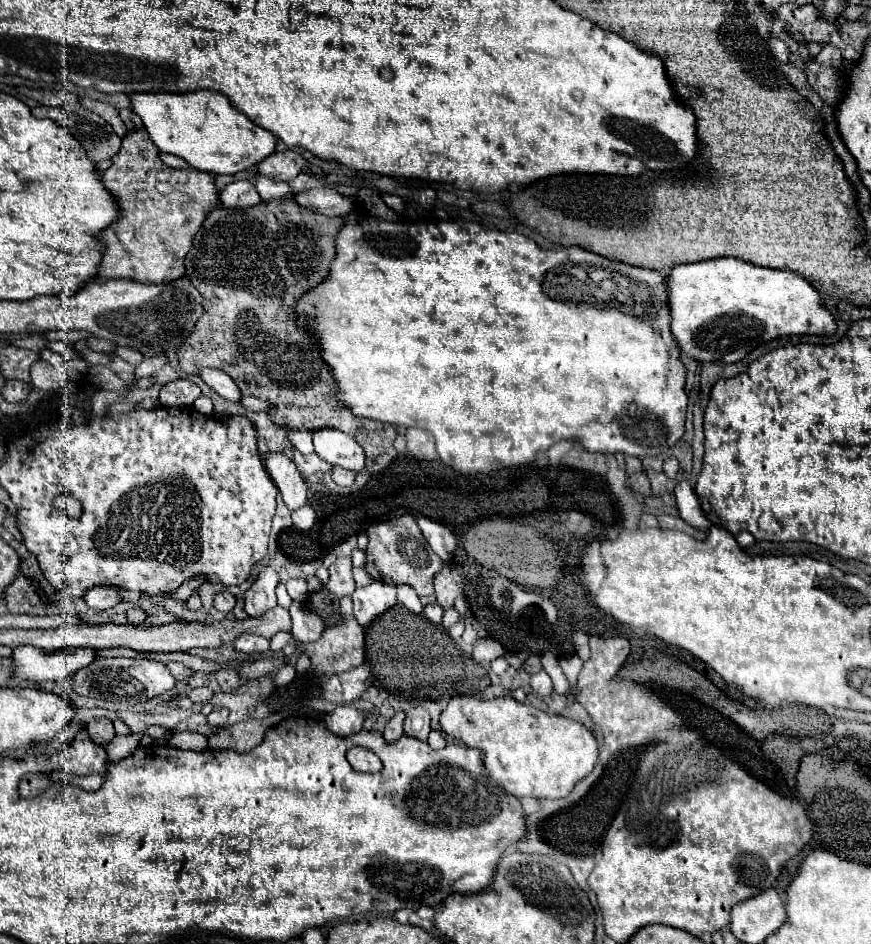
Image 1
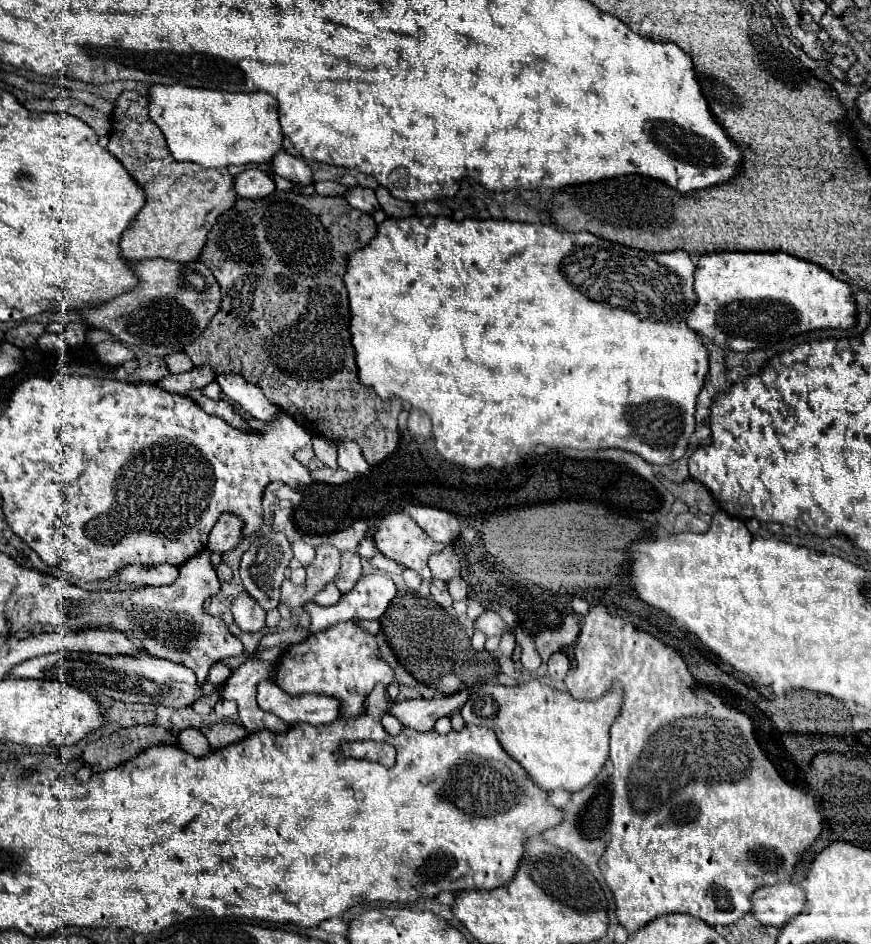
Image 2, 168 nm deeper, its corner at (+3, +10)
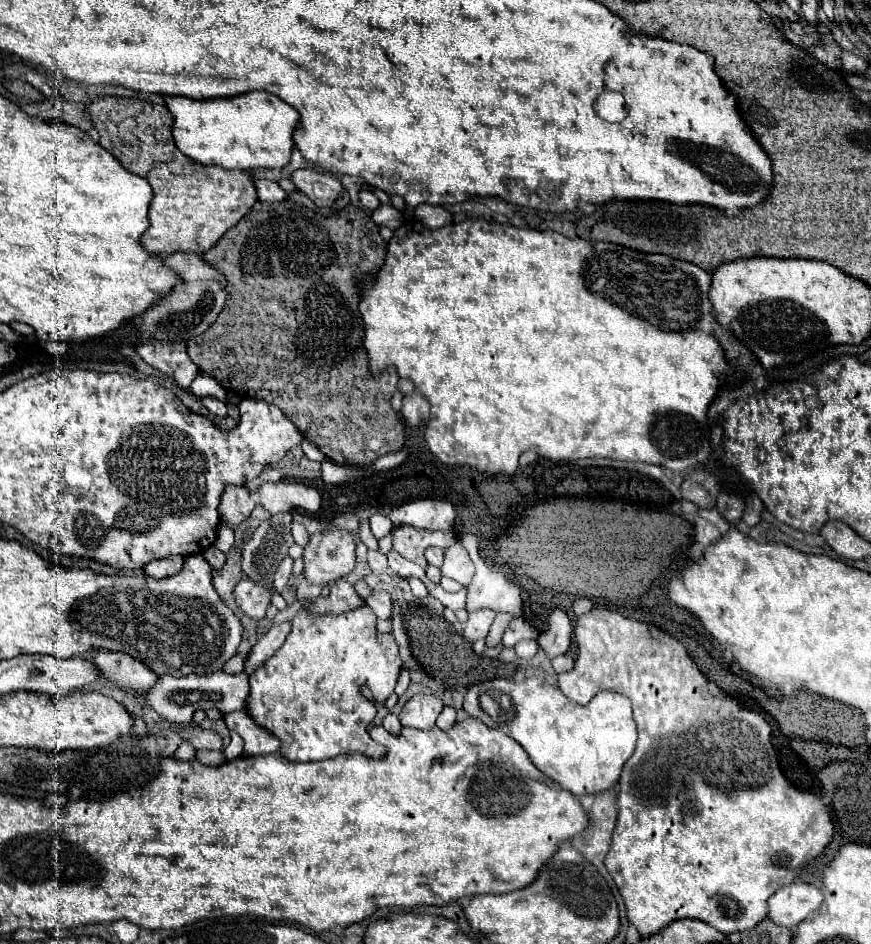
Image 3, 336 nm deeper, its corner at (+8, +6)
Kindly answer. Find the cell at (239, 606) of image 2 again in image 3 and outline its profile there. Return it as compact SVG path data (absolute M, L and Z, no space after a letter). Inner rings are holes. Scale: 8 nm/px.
M243 579L237 583L233 597L239 605L239 609L253 621L259 621L265 617L269 607L269 589L259 587L257 583L251 583L249 579Z

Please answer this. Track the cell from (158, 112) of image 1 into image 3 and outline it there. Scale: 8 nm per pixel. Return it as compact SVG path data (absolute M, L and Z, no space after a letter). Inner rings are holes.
M251 91L237 97L219 97L219 99L191 99L191 97L177 97L167 95L165 105L173 117L173 141L177 149L203 165L217 165L223 169L279 169L289 161L293 139L291 133L299 121L299 113L275 97L273 93L265 91Z

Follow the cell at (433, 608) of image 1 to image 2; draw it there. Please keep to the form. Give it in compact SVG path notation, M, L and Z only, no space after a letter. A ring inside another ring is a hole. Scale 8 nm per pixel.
M432 579L430 593L432 593L434 601L436 601L438 605L442 605L444 609L450 609L450 607L452 607L452 597L450 597L450 593L448 593L446 583L440 583L438 579Z

